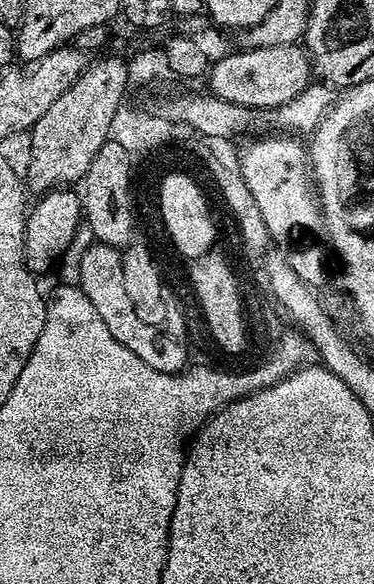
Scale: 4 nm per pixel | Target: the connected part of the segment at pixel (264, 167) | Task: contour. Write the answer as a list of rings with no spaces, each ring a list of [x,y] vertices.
[[[258,136],[242,150],[236,165],[244,176],[244,184],[252,191],[260,216],[268,224],[268,232],[275,243],[289,238],[302,238],[306,230],[322,230],[322,212],[316,197],[316,187],[310,173],[308,150],[294,136]]]

